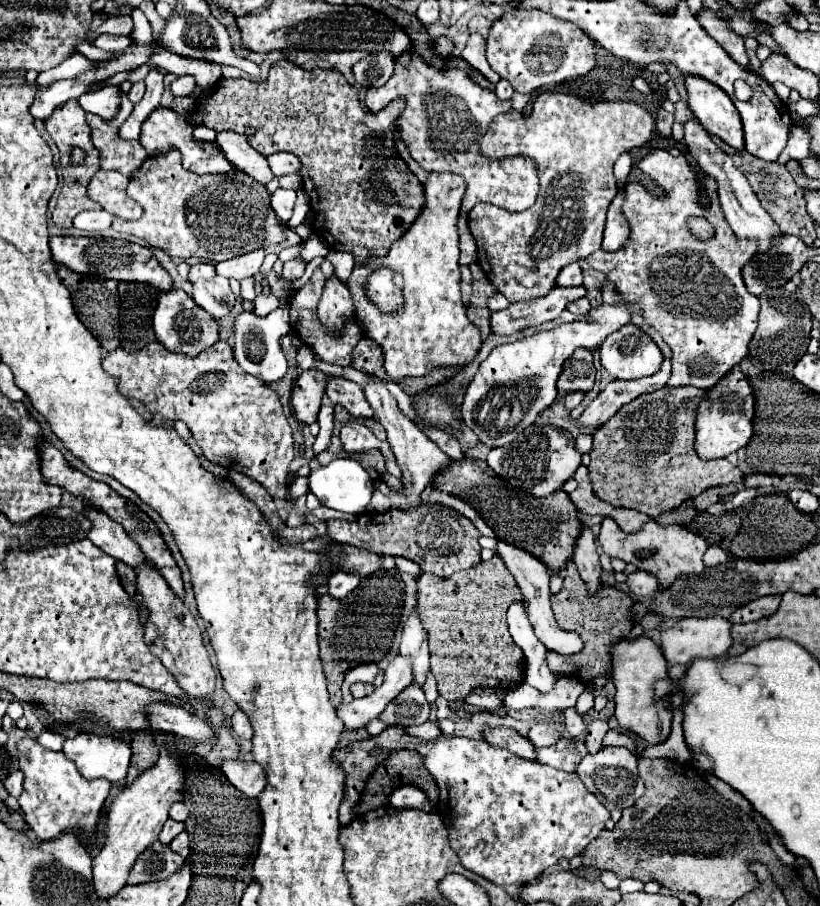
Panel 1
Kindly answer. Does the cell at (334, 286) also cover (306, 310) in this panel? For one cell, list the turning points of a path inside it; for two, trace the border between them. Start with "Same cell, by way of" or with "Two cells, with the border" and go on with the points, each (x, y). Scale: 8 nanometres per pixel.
Two cells, with the border (326, 278), (323, 295), (317, 306), (317, 314), (321, 324), (324, 324), (329, 330), (340, 332), (348, 319), (354, 319)

